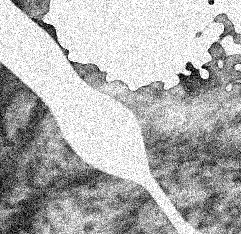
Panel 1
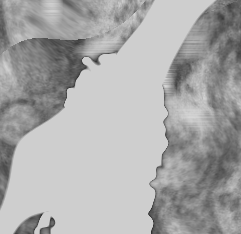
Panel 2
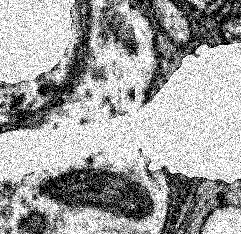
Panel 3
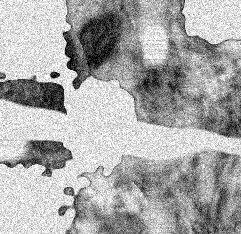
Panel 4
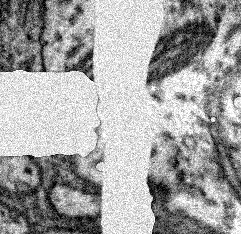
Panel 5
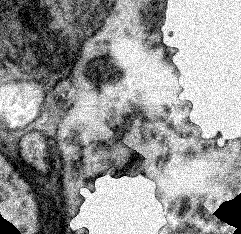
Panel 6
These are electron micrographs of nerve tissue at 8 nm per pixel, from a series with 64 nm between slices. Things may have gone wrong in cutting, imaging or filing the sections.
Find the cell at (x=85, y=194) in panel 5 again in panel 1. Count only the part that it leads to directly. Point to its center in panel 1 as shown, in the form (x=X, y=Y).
(x=18, y=114)

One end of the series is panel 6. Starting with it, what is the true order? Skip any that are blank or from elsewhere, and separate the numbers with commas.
6, 1, 4, 2, 3, 5

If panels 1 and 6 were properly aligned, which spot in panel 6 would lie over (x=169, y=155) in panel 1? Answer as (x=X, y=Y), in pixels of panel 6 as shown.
(x=152, y=117)

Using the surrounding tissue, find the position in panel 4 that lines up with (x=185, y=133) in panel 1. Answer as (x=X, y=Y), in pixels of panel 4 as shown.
(x=136, y=51)

